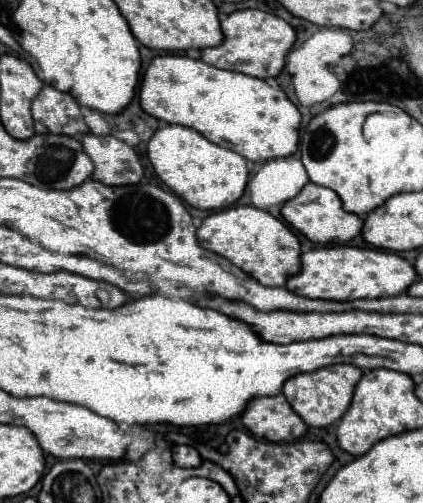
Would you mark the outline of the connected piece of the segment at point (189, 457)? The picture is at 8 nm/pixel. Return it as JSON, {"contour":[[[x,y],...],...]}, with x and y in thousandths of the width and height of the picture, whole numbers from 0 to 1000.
{"contour":[[[414,885],[409,889],[409,917],[423,928],[470,928],[480,920],[470,897],[447,885]]]}

